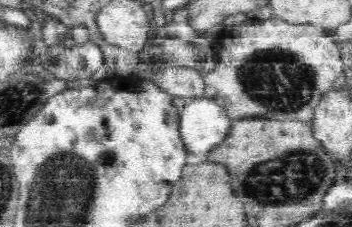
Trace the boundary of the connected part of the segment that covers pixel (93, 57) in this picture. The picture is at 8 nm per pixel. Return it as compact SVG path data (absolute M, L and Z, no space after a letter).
M92 40L62 52L54 62L54 76L61 80L86 79L104 66L101 47Z

